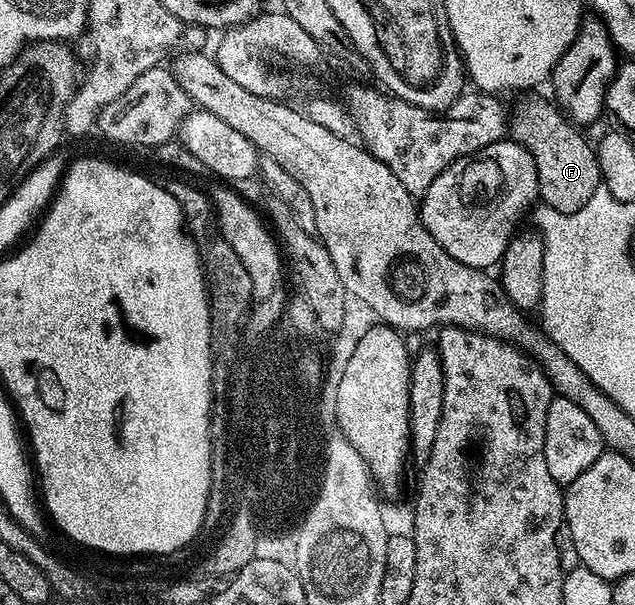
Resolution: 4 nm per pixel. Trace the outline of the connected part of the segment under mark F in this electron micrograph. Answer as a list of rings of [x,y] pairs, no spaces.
[[[537,96],[523,101],[521,109],[514,116],[512,113],[511,128],[512,131],[514,128],[517,132],[525,132],[523,143],[535,162],[540,203],[568,216],[575,210],[582,210],[602,185],[597,153],[594,145],[585,141],[585,136],[581,133],[584,131],[566,119],[556,103],[549,101],[548,104]]]

